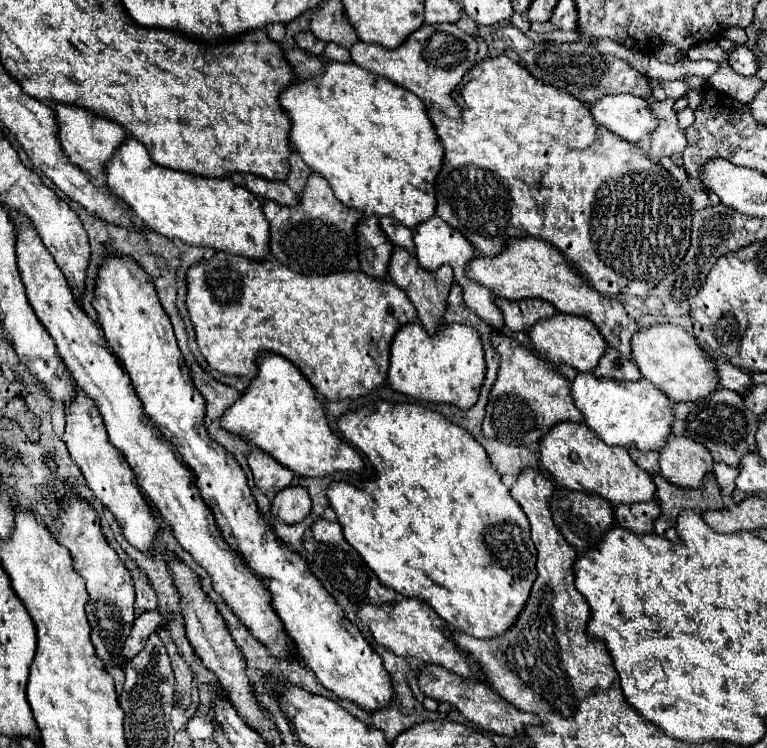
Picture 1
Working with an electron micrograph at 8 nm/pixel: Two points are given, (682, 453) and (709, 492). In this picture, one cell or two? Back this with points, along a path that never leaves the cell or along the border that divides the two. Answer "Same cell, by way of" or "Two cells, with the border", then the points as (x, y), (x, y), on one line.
Two cells, with the border (660, 473), (663, 478), (670, 480), (671, 484), (685, 488), (700, 488), (702, 486), (702, 479), (708, 473), (712, 473)

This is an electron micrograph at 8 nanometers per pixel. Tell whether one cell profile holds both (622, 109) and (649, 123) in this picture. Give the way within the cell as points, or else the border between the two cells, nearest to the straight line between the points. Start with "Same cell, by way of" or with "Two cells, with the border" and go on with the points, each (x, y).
Same cell, by way of (636, 118)

